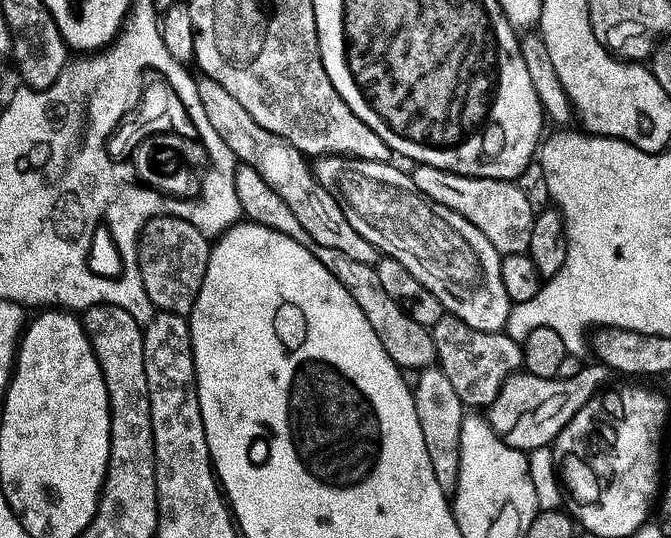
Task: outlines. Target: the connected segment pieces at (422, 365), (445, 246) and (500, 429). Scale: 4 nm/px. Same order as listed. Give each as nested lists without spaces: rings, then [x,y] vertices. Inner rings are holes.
[[[237,167],[236,189],[244,216],[251,223],[261,224],[270,230],[286,234],[290,238],[294,238],[294,242],[311,248],[313,254],[318,258],[318,262],[322,262],[322,266],[330,269],[338,278],[338,282],[342,282],[342,286],[346,286],[346,290],[350,290],[354,302],[358,302],[358,306],[362,306],[362,314],[366,314],[370,326],[374,326],[374,334],[378,334],[378,338],[382,338],[382,346],[386,346],[386,354],[390,354],[392,361],[401,370],[409,370],[408,368],[423,370],[433,367],[437,363],[436,347],[431,331],[418,326],[418,322],[414,322],[414,318],[407,316],[398,306],[398,302],[394,302],[394,298],[390,298],[390,294],[386,294],[386,290],[382,290],[382,282],[378,282],[375,267],[351,261],[346,254],[330,250],[329,247],[316,245],[305,227],[294,218],[294,213],[289,206],[286,206],[286,202],[262,180],[257,171],[248,167]]]
[[[326,156],[317,159],[314,164],[316,180],[321,184],[337,202],[343,207],[346,218],[354,230],[358,230],[366,241],[372,243],[377,250],[389,260],[402,262],[438,302],[442,302],[445,313],[457,316],[466,326],[483,332],[504,332],[508,326],[508,319],[513,310],[510,294],[506,294],[506,282],[502,282],[502,257],[500,251],[462,214],[450,210],[439,204],[435,198],[428,195],[421,185],[412,188],[386,184],[382,180],[366,176],[360,168],[348,166],[347,156]]]
[[[599,362],[584,366],[573,380],[538,378],[521,370],[502,386],[498,398],[488,409],[486,418],[502,442],[506,442],[506,446],[515,452],[529,454],[539,448],[552,448],[560,439],[562,430],[566,430],[577,414],[601,395],[600,391],[612,379],[612,369]]]

